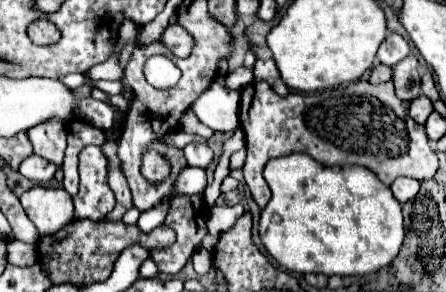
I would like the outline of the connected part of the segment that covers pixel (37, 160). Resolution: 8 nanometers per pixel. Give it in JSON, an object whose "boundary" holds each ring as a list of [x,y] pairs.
{"boundary":[[[36,154],[28,156],[28,158],[20,164],[20,174],[22,174],[24,178],[32,180],[32,182],[38,182],[38,184],[50,182],[50,180],[54,178],[56,170],[58,170],[56,164],[44,160],[44,158],[36,156]]]}

